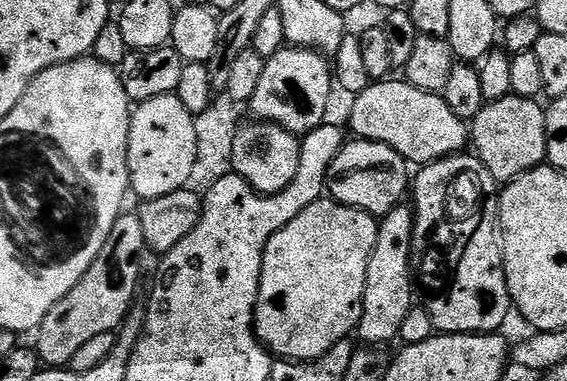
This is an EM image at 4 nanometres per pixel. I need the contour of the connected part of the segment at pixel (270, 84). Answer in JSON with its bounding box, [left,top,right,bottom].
[247,46,335,136]

